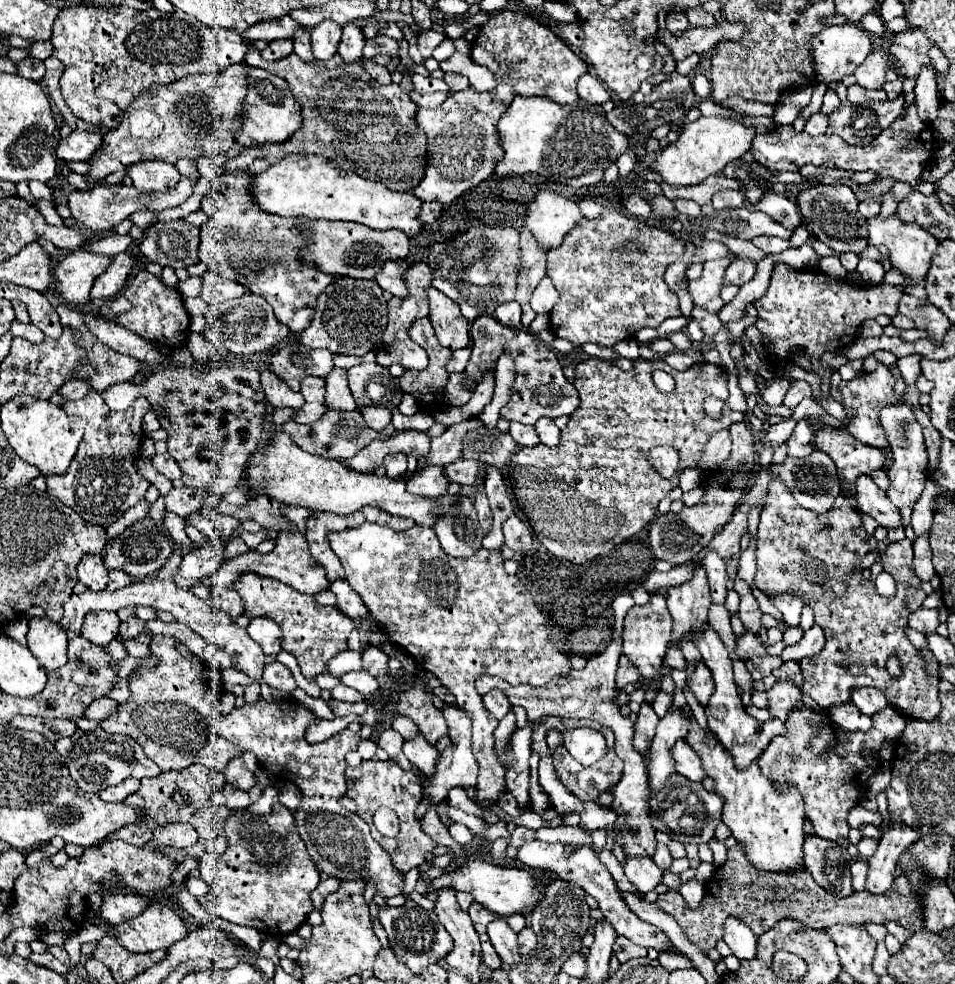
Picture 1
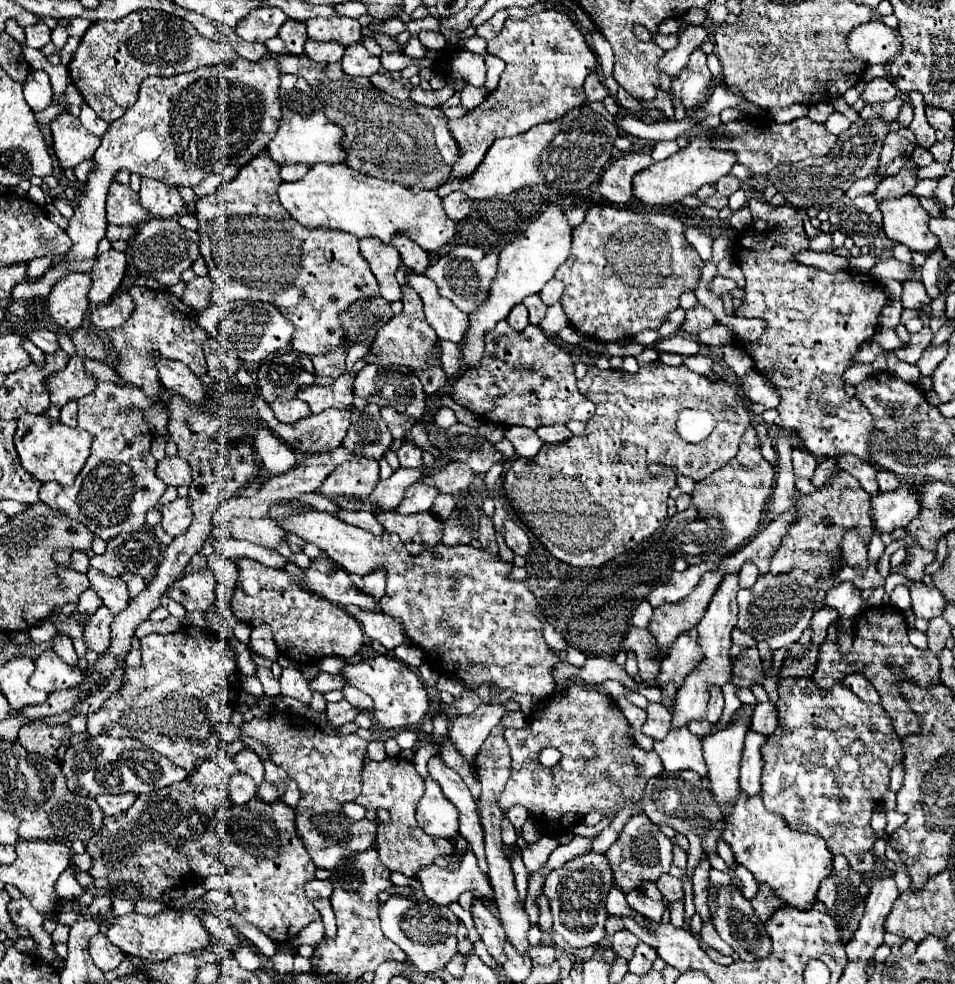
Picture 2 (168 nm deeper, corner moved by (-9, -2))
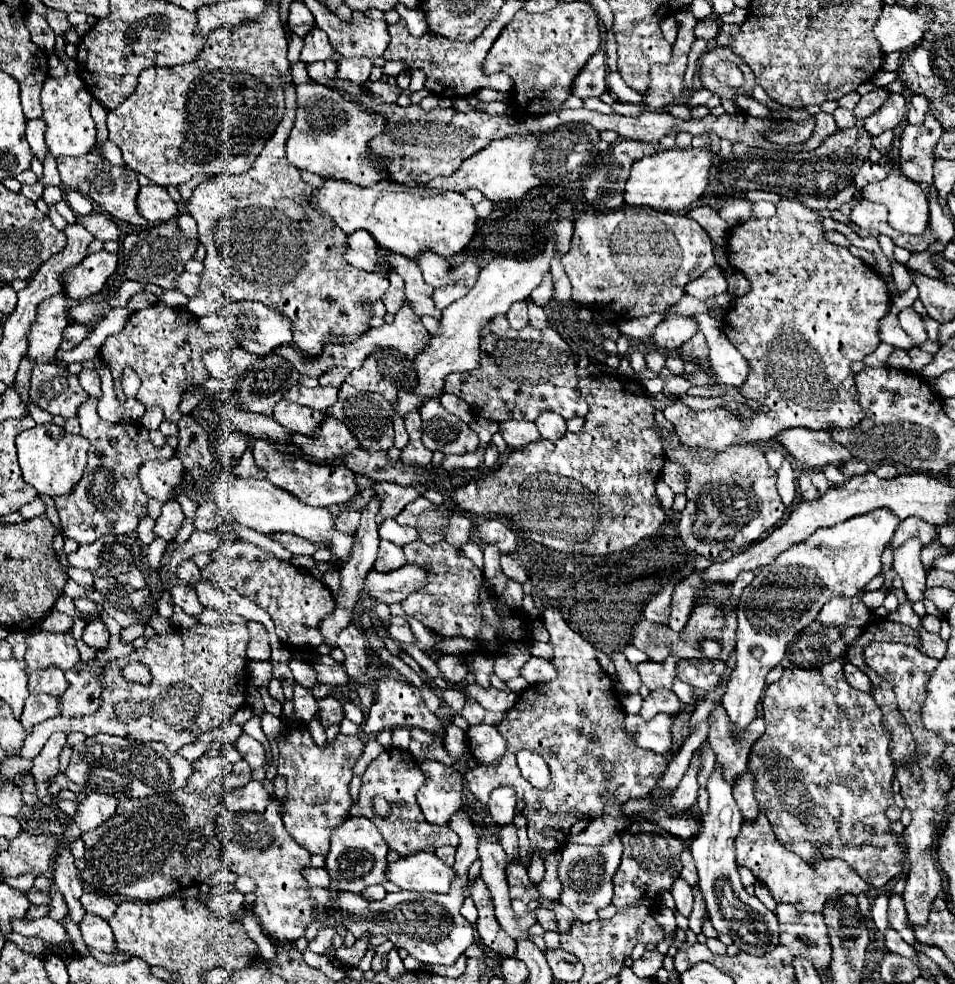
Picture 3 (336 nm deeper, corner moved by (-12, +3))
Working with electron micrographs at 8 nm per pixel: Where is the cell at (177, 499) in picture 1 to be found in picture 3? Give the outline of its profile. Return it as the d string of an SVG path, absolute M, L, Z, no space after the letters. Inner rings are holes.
M170 500L170 502L164 502L162 514L160 514L160 518L156 520L156 526L154 526L152 532L154 532L156 538L162 538L164 542L170 544L170 542L174 540L176 532L180 530L182 522L184 522L184 512L182 512L180 504Z

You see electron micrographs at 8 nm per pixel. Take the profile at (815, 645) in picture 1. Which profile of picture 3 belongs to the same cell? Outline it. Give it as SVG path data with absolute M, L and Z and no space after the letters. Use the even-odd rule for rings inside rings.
M854 596L852 598L833 597L818 614L818 622L826 626L844 624L844 626L858 626L864 628L872 620L872 612L864 606L864 602Z

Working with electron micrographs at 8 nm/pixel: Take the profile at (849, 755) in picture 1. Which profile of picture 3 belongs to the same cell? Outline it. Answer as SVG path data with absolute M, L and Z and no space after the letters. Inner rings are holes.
M836 658L834 662L822 666L822 668L814 668L814 670L806 670L806 668L786 668L782 678L770 686L766 686L764 696L762 696L762 704L764 704L764 720L766 720L766 732L754 742L752 750L750 750L750 758L748 758L748 768L754 776L754 796L758 800L758 808L760 812L764 812L772 824L772 830L776 834L776 838L794 854L798 854L800 858L804 858L806 862L810 862L810 866L816 866L816 858L818 858L818 844L824 850L826 858L838 858L844 860L856 874L860 874L870 886L880 888L884 884L888 884L892 878L896 878L898 874L902 874L904 864L906 864L906 852L904 846L900 842L898 834L892 834L892 822L886 818L886 808L894 806L894 790L892 790L892 780L894 780L894 762L890 758L890 734L886 734L886 728L882 726L882 714L878 710L878 704L874 702L874 698L870 698L870 694L866 692L858 692L854 690L850 684L846 684L846 678L842 674L842 666L844 666L844 658Z

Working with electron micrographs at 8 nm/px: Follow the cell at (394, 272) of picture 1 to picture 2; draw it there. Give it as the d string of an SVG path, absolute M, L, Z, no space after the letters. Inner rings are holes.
M361 239L361 249L373 275L377 277L380 294L387 301L399 301L403 295L395 279L395 273L401 267L399 251L393 245L385 245L379 239Z

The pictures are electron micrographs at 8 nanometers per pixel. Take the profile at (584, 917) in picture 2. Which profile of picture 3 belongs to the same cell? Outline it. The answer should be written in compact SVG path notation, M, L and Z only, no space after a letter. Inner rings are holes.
M620 836L614 838L614 842L610 842L610 846L592 848L592 846L570 844L568 850L564 850L564 858L558 868L558 878L566 892L560 892L560 902L564 906L568 906L578 920L590 922L590 920L598 918L596 910L606 908L612 902L612 876L618 870L620 856L622 856ZM578 874L586 874L586 876L578 876Z

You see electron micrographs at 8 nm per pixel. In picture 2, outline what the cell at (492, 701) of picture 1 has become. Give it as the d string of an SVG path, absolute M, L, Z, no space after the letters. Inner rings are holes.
M481 705L475 713L463 717L455 717L451 721L449 739L455 749L463 755L469 767L475 767L475 757L487 739L489 731L501 723L507 709L503 705Z

